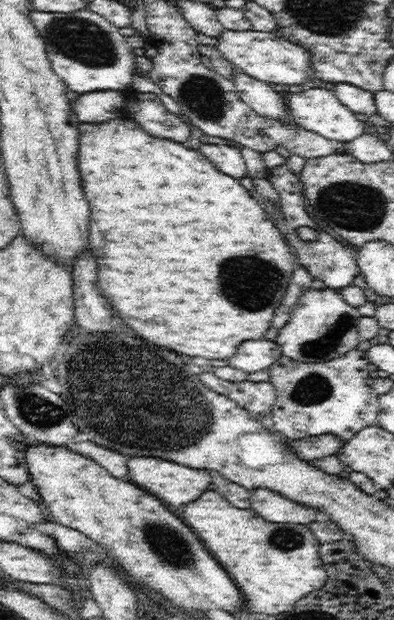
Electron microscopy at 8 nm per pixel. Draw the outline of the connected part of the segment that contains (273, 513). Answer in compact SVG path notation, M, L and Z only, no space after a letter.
M258 488L252 496L252 508L264 516L266 520L274 522L296 522L296 524L310 524L317 519L319 510L314 508L304 508L302 504L290 502L284 496L270 492L266 488Z

